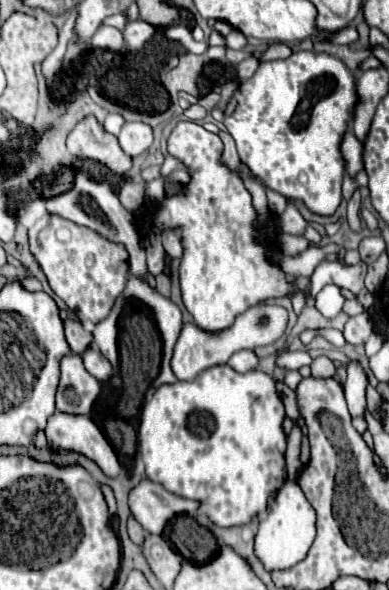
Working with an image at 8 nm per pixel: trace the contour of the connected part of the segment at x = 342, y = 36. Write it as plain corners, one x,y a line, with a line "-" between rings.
348,26
338,33
333,34
328,42
331,44
338,45
349,45
353,42
356,42
359,38
358,32
355,27

